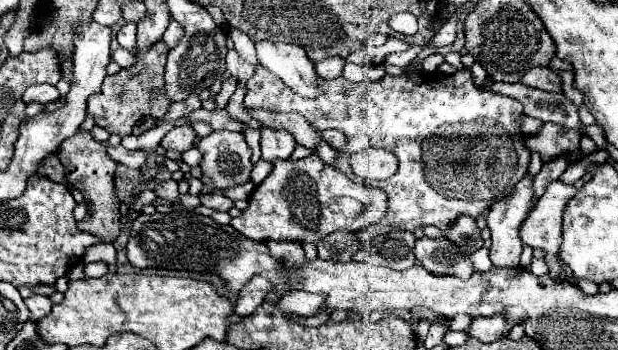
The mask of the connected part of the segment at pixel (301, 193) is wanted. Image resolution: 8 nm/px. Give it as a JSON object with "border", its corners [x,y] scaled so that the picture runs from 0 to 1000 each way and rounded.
{"border":[[[503,437],[484,460],[445,460],[442,489],[413,534],[393,614],[374,626],[374,649],[409,689],[481,689],[513,700],[539,660],[584,660],[617,631],[629,603],[629,569],[617,540],[568,517],[558,494]]]}

